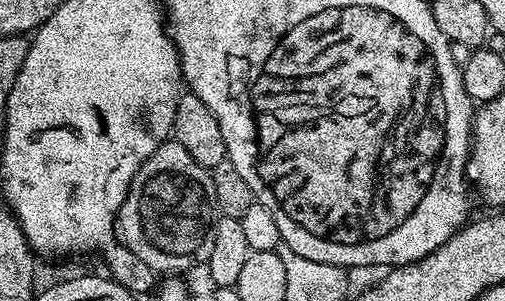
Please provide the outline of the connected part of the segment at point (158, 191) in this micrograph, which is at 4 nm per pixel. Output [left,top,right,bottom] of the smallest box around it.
[116,138,219,274]

